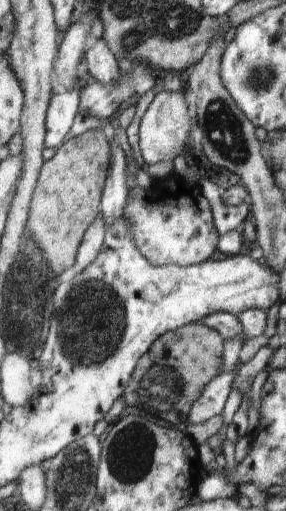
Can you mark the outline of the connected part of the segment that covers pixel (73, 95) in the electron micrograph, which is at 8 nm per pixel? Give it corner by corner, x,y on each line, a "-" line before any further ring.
77,84
72,89
69,89
61,94
52,95
49,99
49,104
46,110
45,117
45,136
44,136
44,145
47,148
58,148
58,146
64,142
65,134
69,132
75,120
75,116
78,113
78,104
79,104
79,91
82,89
81,84

